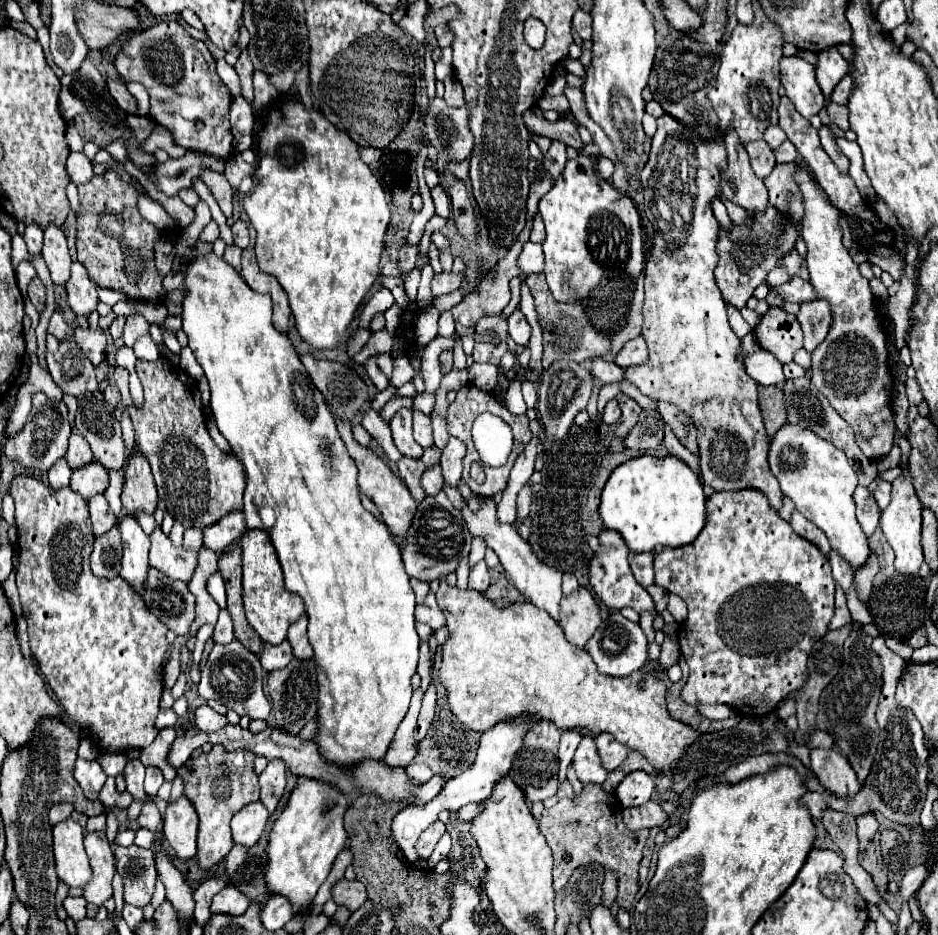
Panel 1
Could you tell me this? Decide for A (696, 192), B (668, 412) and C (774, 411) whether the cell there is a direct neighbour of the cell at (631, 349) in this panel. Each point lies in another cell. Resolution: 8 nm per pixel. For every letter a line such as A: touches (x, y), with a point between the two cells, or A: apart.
A: touches (647, 354)
B: apart
C: apart

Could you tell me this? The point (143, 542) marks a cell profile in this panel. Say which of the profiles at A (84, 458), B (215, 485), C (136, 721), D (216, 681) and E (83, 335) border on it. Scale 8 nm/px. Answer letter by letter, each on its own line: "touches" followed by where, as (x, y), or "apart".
A: apart
B: apart
C: touches (130, 586)
D: apart
E: apart

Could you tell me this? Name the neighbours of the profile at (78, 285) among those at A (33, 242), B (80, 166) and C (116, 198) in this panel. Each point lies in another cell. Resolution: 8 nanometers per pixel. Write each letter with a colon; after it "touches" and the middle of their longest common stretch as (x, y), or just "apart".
A: apart
B: apart
C: touches (87, 271)

